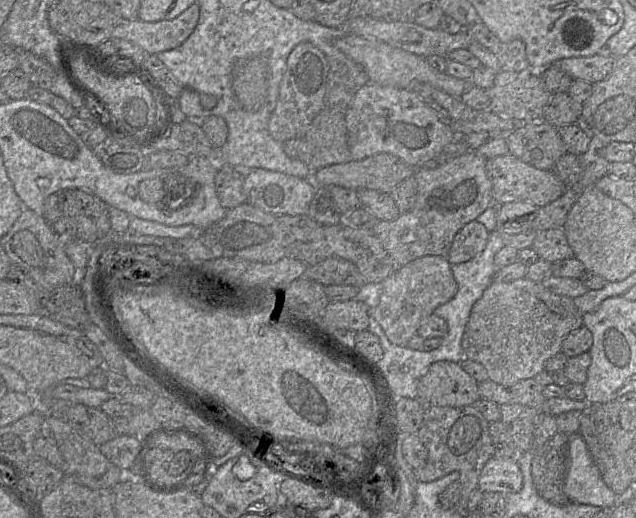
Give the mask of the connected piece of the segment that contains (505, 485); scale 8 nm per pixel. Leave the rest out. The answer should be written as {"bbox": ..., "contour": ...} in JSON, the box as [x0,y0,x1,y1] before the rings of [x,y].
{"bbox":[478,456,523,494],"contour":[[[493,456],[483,466],[478,489],[501,494],[517,493],[523,486],[523,475],[516,458]]]}

